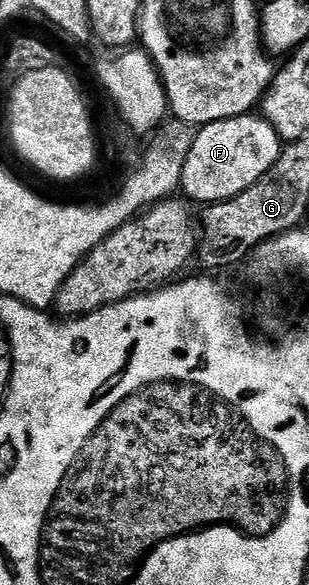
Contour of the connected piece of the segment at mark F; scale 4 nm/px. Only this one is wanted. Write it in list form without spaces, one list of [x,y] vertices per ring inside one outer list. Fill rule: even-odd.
[[[247,114],[201,125],[192,142],[192,150],[188,150],[188,162],[184,162],[181,191],[186,192],[187,201],[193,202],[195,205],[198,203],[198,206],[219,204],[228,198],[236,198],[236,194],[244,194],[244,190],[248,190],[248,186],[252,186],[257,180],[264,178],[264,174],[268,174],[268,170],[272,170],[272,166],[280,158],[283,147],[284,141],[278,131],[258,114]]]

